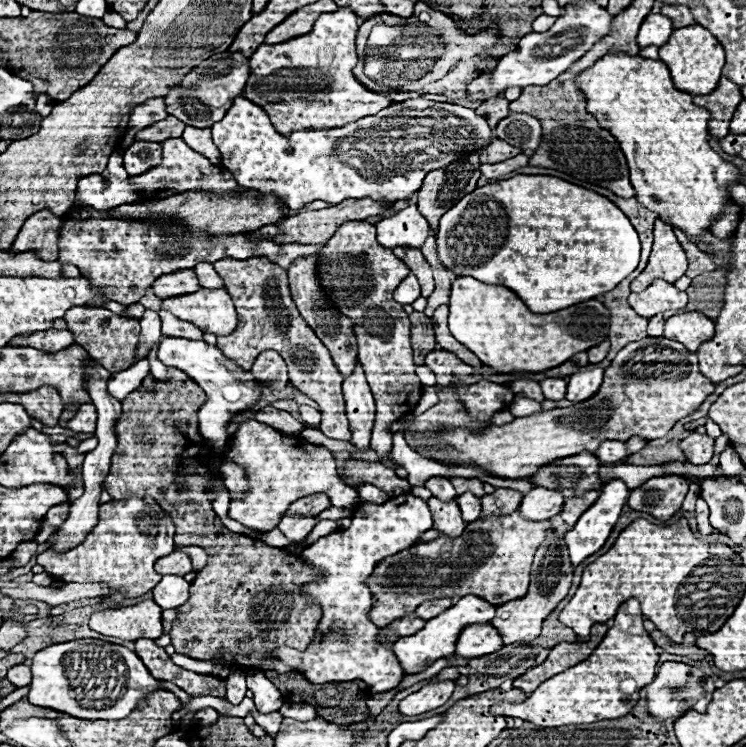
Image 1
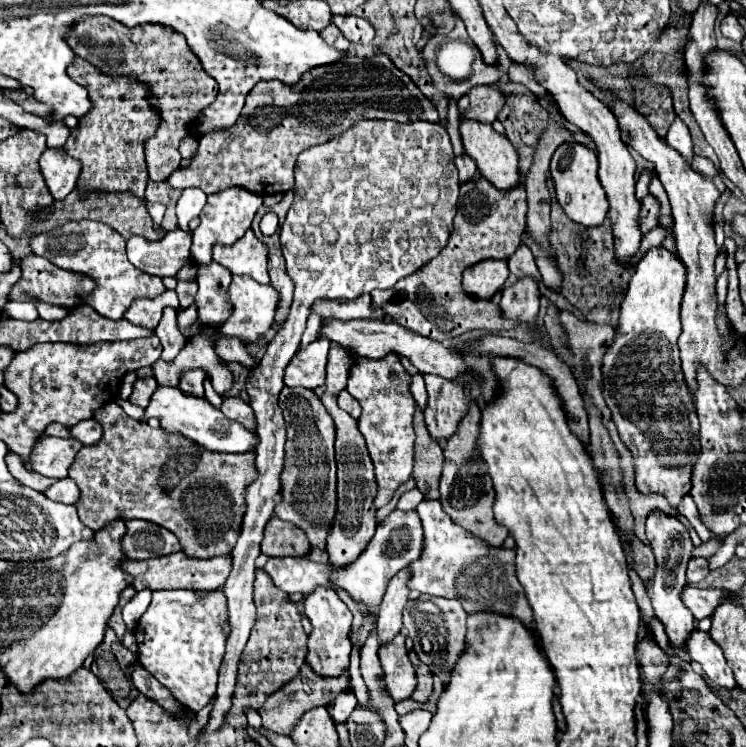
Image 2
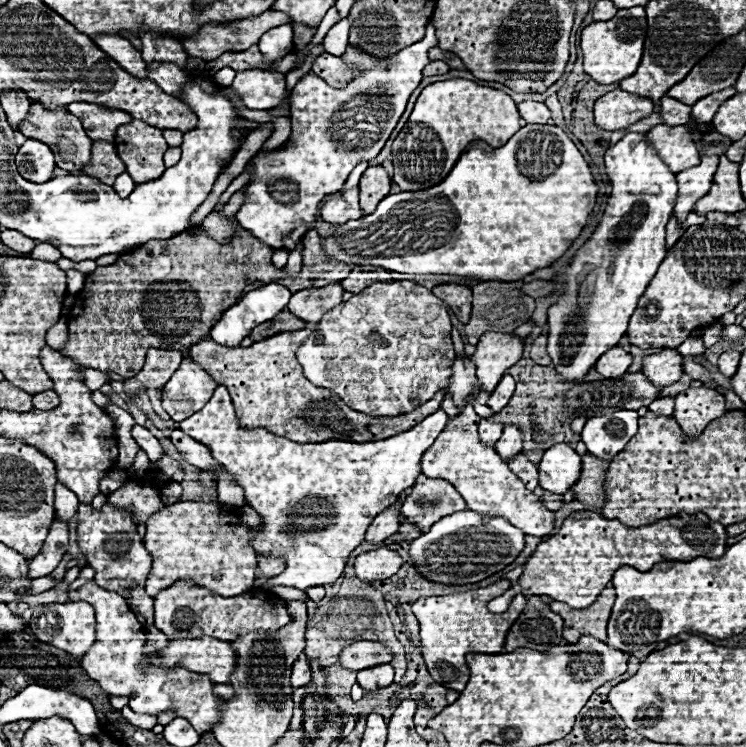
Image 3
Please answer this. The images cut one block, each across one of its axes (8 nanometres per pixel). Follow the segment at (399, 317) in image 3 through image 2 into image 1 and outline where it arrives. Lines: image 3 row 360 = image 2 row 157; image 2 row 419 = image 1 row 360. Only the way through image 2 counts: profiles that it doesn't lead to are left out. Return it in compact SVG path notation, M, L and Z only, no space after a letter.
M266 350L262 352L254 366L250 368L250 374L264 384L270 390L284 390L288 386L288 370L286 370L286 362L282 360L282 356L274 350Z

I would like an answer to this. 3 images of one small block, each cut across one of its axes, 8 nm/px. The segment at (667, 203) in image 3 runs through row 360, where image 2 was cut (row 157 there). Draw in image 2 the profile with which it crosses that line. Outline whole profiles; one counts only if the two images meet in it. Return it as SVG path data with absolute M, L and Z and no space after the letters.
M564 142L560 148L556 148L552 162L550 162L550 174L556 188L556 198L566 212L570 220L576 224L582 224L586 228L600 226L608 212L608 200L604 196L604 188L598 180L598 158L592 150L588 150L582 144L576 142Z

